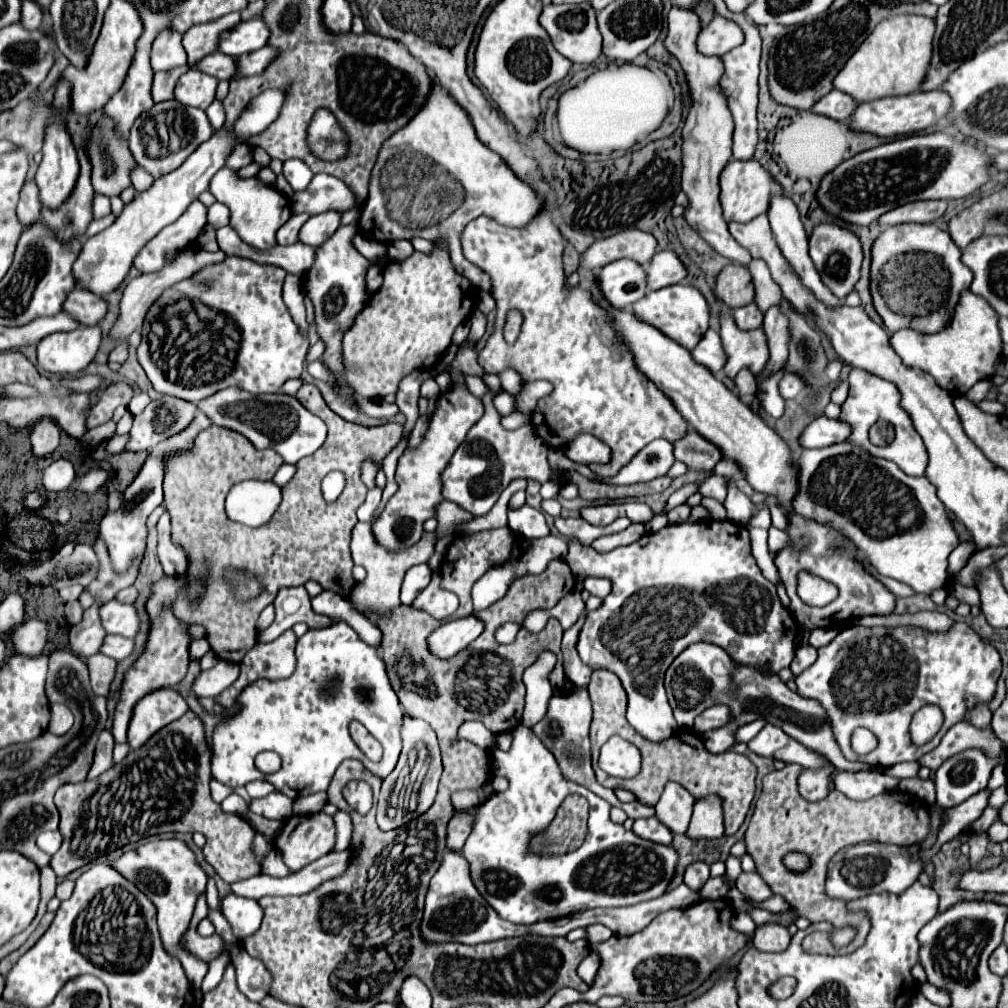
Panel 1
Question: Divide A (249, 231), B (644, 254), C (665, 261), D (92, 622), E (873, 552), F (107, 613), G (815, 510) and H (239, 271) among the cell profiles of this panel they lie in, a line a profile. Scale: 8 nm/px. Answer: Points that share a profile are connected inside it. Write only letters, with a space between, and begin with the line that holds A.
A
B
C
D
E G
F
H

